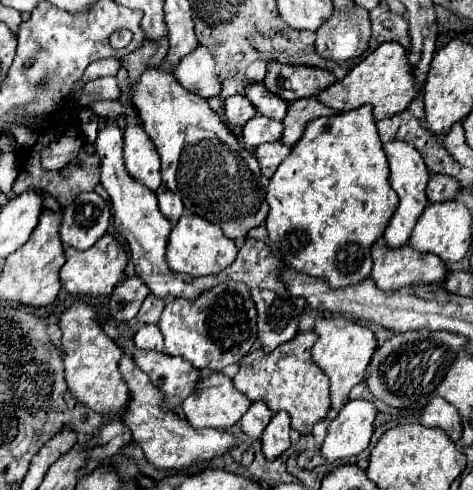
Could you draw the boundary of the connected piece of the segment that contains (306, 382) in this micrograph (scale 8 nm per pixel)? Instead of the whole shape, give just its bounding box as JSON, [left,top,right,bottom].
[233,332,329,434]

